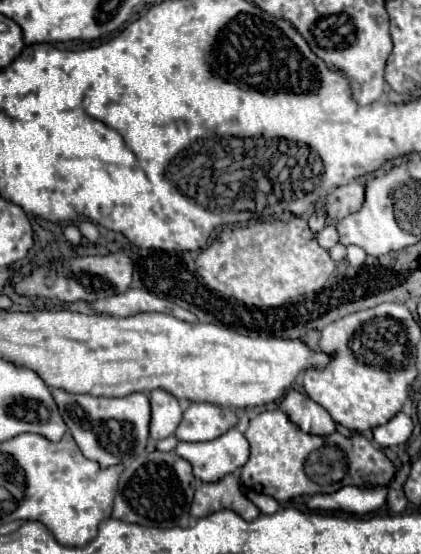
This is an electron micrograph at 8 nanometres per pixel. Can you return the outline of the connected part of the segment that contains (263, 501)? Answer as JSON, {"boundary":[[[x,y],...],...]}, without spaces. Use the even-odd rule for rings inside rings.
{"boundary":[[[248,492],[248,498],[250,498],[258,508],[260,508],[262,514],[274,514],[274,512],[280,508],[280,504],[278,504],[272,496],[266,496],[266,494]]]}

